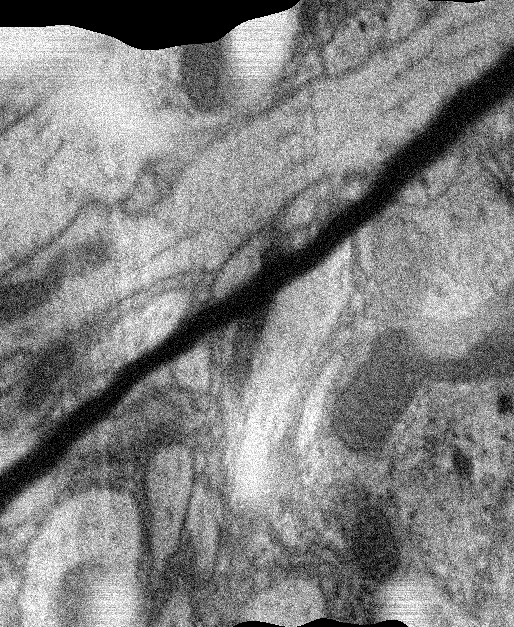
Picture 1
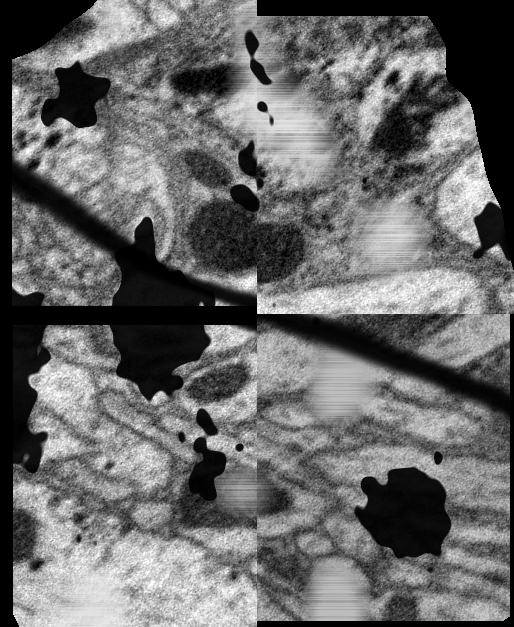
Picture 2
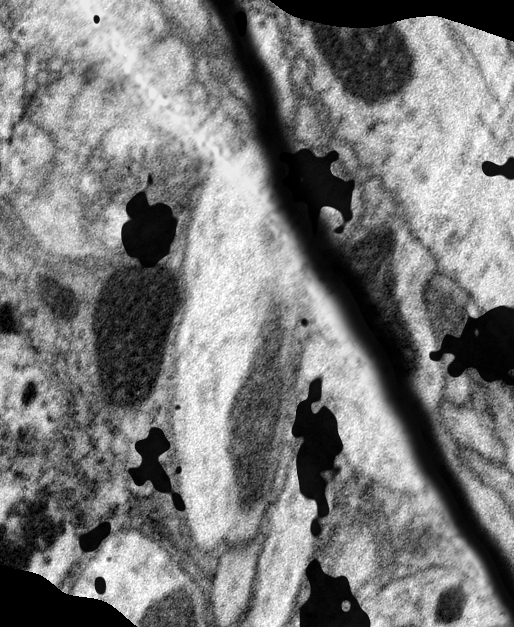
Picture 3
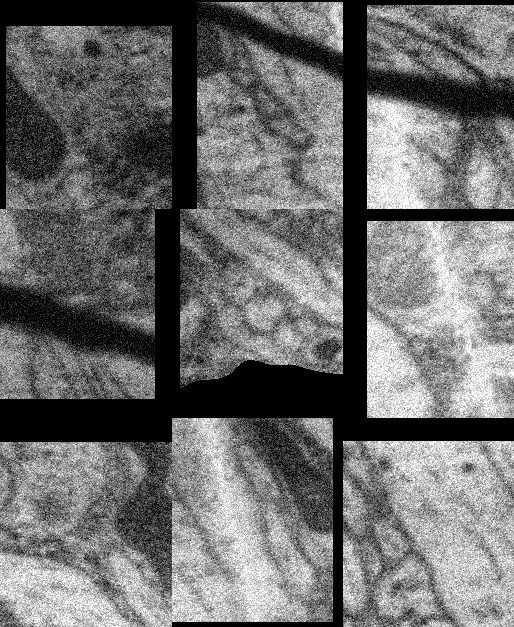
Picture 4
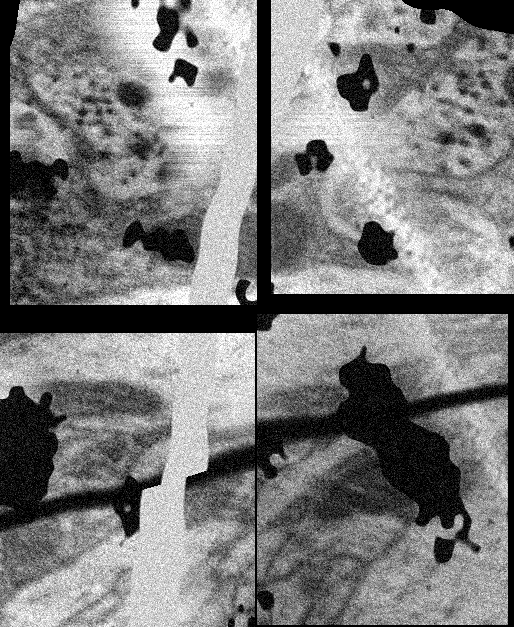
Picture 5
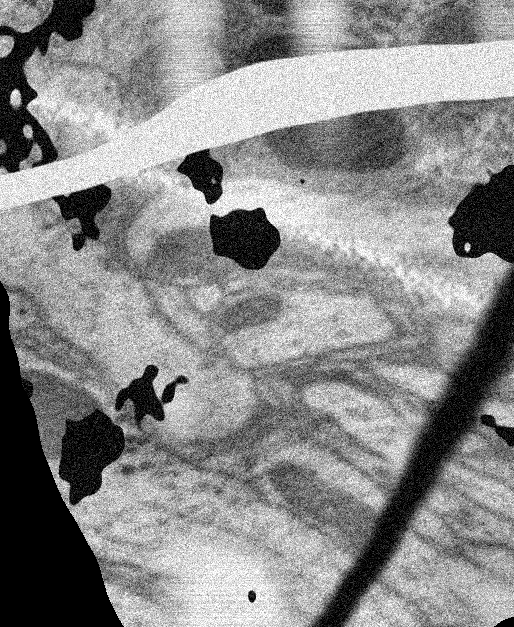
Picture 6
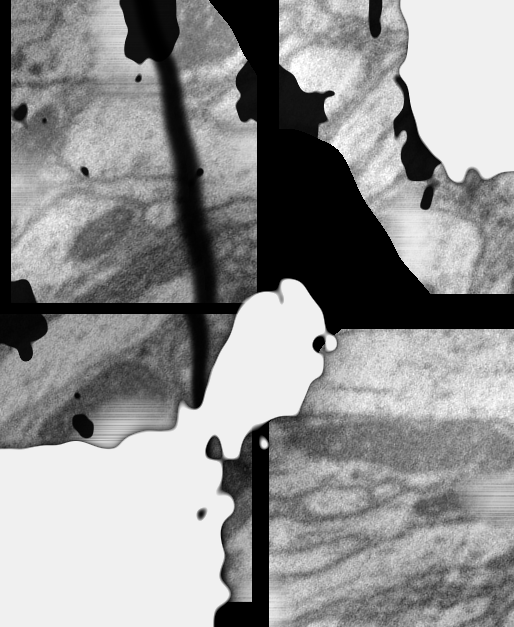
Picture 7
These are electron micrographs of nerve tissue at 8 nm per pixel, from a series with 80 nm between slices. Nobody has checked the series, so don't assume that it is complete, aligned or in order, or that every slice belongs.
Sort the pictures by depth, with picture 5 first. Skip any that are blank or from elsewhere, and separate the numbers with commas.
5, 2, 3, 7, 6, 1, 4

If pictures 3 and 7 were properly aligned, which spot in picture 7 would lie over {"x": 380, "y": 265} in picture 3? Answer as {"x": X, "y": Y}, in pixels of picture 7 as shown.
{"x": 30, "y": 124}

